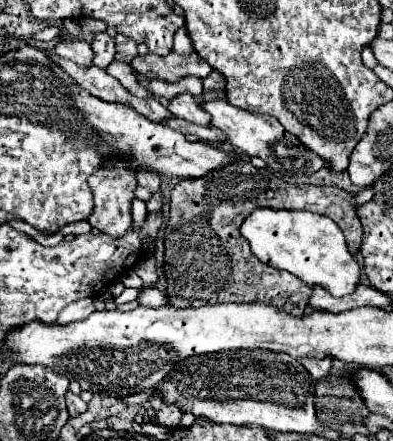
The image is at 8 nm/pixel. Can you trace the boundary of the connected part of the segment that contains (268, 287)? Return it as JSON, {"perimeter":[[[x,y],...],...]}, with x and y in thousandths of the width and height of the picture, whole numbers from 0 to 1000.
{"perimeter":[[[601,370],[534,388],[504,406],[468,406],[438,429],[433,501],[417,524],[422,596],[417,619],[427,633],[427,683],[443,696],[473,696],[473,683],[524,683],[529,692],[601,683],[601,687],[682,687],[728,710],[763,719],[789,683],[794,651],[758,637],[758,628],[707,615],[636,569],[631,546],[611,533],[611,510],[651,469],[738,474],[738,478],[804,478],[860,506],[891,574],[916,565],[921,510],[891,465],[891,438],[860,424],[809,420],[743,420],[697,401],[687,383],[651,383],[636,370]]]}

